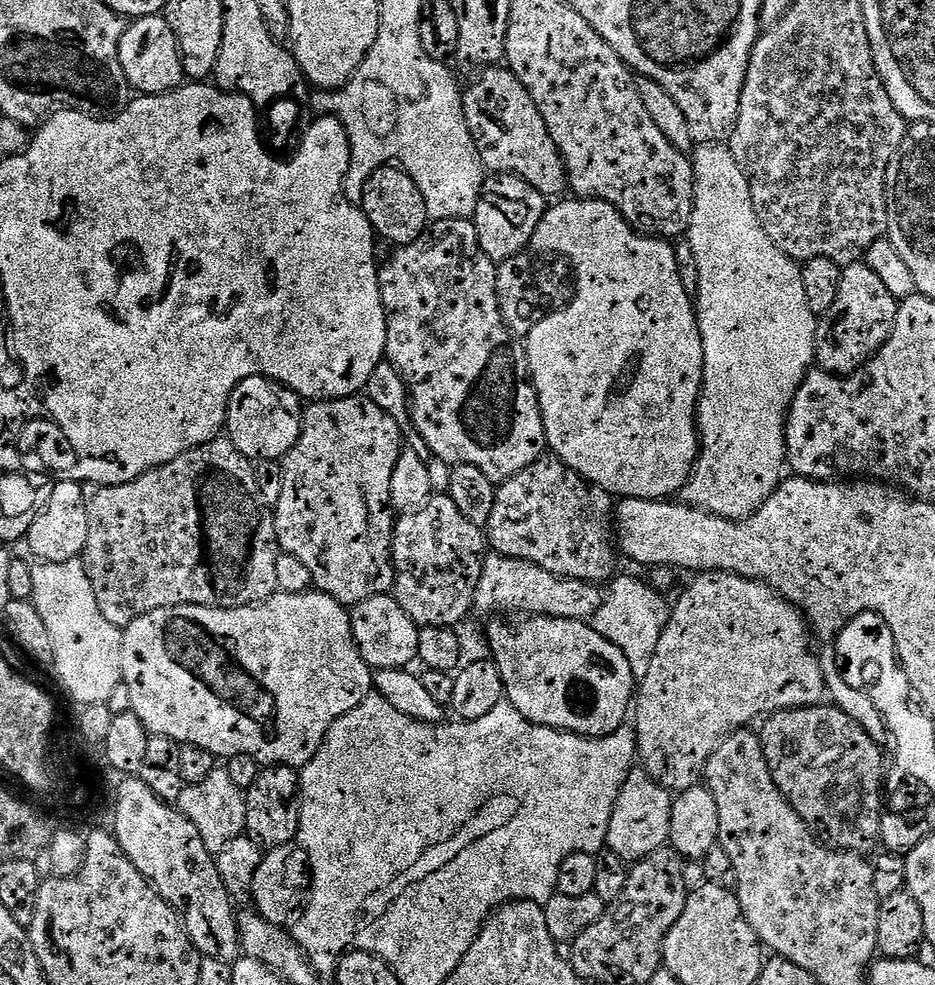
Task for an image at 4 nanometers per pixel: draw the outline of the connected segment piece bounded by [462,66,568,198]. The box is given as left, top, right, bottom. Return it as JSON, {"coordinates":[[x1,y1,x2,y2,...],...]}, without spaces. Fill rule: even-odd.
{"coordinates":[[507,66,485,68,477,76,480,77,469,88,465,87,462,95,466,126,476,143,480,163,489,173,517,176,530,182,545,198,563,197,568,188,564,159,526,86]]}

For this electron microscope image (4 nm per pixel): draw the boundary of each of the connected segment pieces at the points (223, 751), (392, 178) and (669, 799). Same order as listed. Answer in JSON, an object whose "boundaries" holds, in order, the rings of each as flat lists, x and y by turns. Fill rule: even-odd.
{"boundaries":[[[278,590,261,604,247,604,237,608,207,608,183,604,173,608,154,610,130,622,128,627,123,629,123,634,122,688,123,691,128,691,127,707,141,720,148,734,177,740,181,746,200,747,215,758,248,754,260,766,284,764,287,768,299,770,310,762,310,758,314,758,314,754,318,754,322,742,328,738,328,731,333,722,342,718,342,714,354,710,354,706,362,703,374,688,373,669,369,668,354,642,351,611,319,590,302,593,286,593]],[[384,165,367,179,363,187,363,202,360,209,377,237,393,247,412,245,430,223,426,202,417,183,397,165]],[[633,770,624,779,624,785,610,814,607,851,618,854,618,858,623,860,635,862,646,858,646,854,654,854,654,850,665,847,669,843,673,799,673,793,654,782,648,772]]]}

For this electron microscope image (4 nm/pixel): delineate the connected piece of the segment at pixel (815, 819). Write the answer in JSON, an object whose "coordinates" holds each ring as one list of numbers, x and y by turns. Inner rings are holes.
{"coordinates":[[817,706,815,708,791,708,790,710,782,710,781,712,773,712,771,716,767,717,767,719,763,721,763,724,764,729,759,729,758,735,760,737,760,741,762,742,762,750,766,754,766,762,770,766,770,774,774,778,774,782,778,786,778,790,780,791,780,793,785,796,785,798,790,802,790,806,796,811,797,814,800,815,800,817,802,818,802,822,806,827,808,827,808,829,810,829,813,836,815,836,821,844,838,852,854,852,857,854,868,854,868,851,870,851,871,848,875,846,875,844,879,845,881,843,880,825,882,821,880,821,877,817,877,803,882,798,882,791,880,792,880,786,882,790,882,785,885,783,886,780,886,763,884,764,884,756,882,753,880,753,879,747,881,747,881,745,877,743,877,741,872,740,870,734,868,734,866,730,864,730,862,726,854,720,854,718,848,717,847,714,842,711,842,709,835,706]]}

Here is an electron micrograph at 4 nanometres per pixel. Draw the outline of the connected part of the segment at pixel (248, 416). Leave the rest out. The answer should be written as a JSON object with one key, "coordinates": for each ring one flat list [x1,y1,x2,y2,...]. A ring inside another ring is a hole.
{"coordinates":[[264,376,246,378,232,392,228,403,226,436,232,445,253,462,283,461,300,437,302,400,296,393]]}

